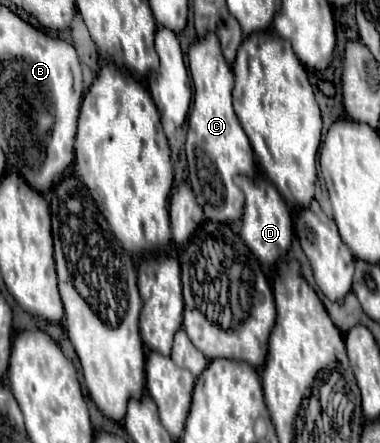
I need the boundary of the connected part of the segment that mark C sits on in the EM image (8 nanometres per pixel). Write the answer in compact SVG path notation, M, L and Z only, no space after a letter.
M214 32L192 42L188 50L190 76L194 84L194 100L190 106L190 126L186 138L188 156L188 180L208 220L234 222L242 216L242 192L234 184L238 174L256 174L256 160L250 140L238 122L232 108L234 74L222 56L220 42Z

